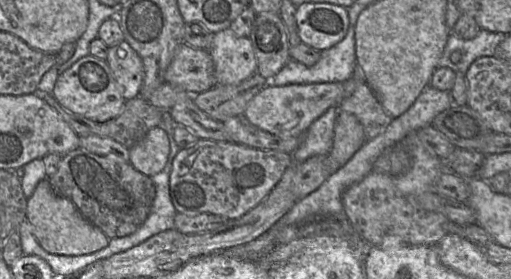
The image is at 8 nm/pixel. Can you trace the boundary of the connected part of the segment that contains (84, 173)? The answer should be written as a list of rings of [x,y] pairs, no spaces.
[[[81,146],[62,157],[57,172],[49,177],[55,193],[71,200],[81,214],[109,239],[128,236],[150,214],[156,195],[152,179],[117,156],[102,156]]]

